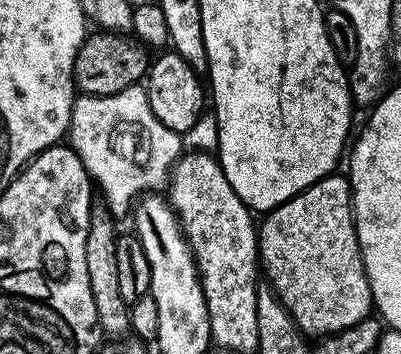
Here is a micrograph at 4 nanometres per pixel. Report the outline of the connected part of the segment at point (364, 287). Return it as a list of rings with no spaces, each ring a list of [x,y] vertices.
[[[335,172],[321,178],[304,192],[269,211],[263,222],[261,219],[258,230],[258,257],[265,281],[284,308],[288,308],[299,330],[307,336],[325,336],[347,330],[368,317],[372,310],[370,285],[354,227],[350,179],[343,175],[341,178],[340,174]]]

